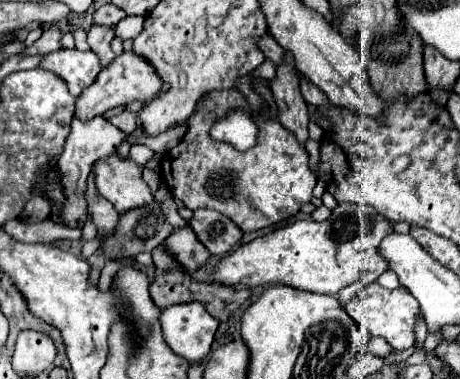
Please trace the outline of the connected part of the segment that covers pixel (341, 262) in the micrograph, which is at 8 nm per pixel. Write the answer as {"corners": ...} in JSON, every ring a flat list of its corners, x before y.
{"corners":[[339,203,331,217,323,223,297,219,287,227,275,229,251,243,239,245,233,253,225,255,211,277,223,285,291,285,299,291,335,295,343,287,361,281,369,285,387,271,385,259,377,253,381,239,393,229,389,221,375,213,373,207]]}

